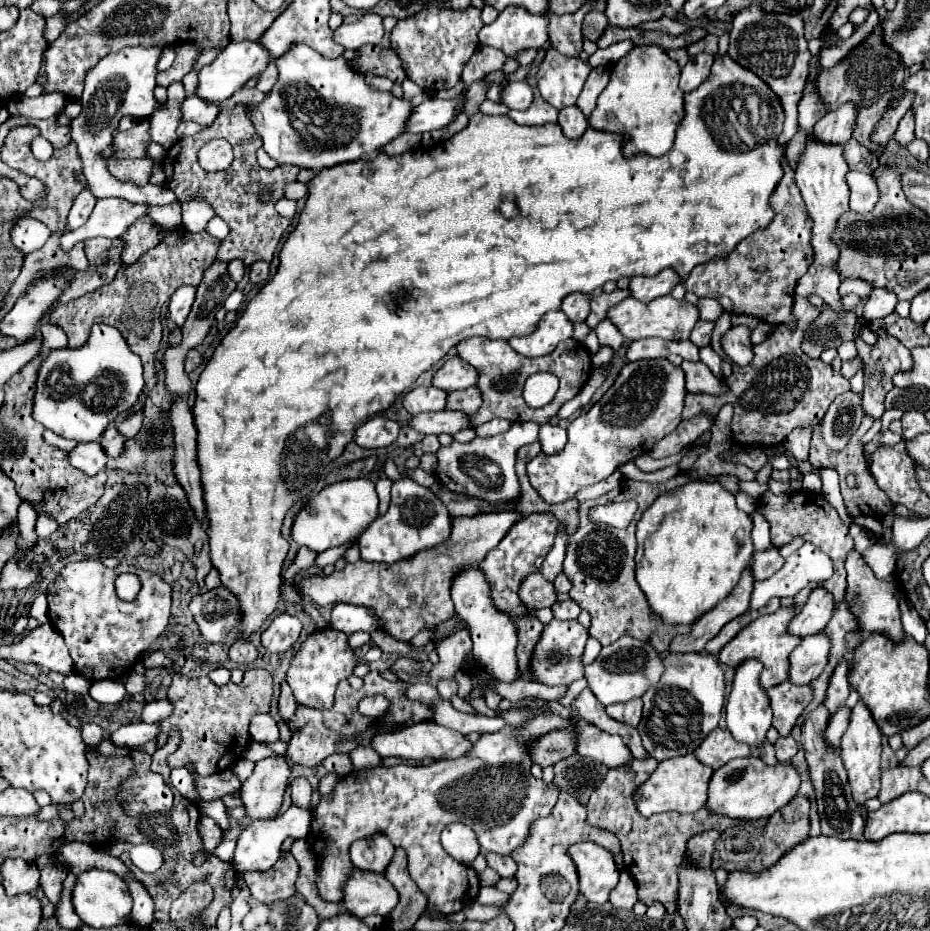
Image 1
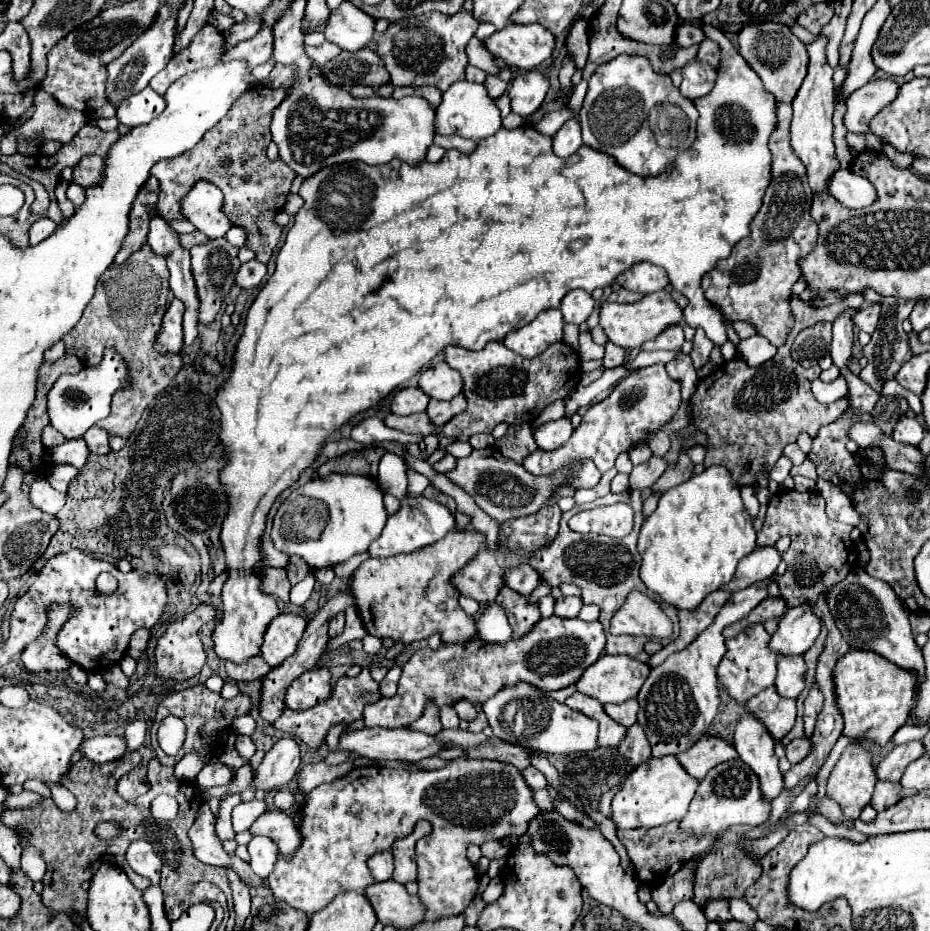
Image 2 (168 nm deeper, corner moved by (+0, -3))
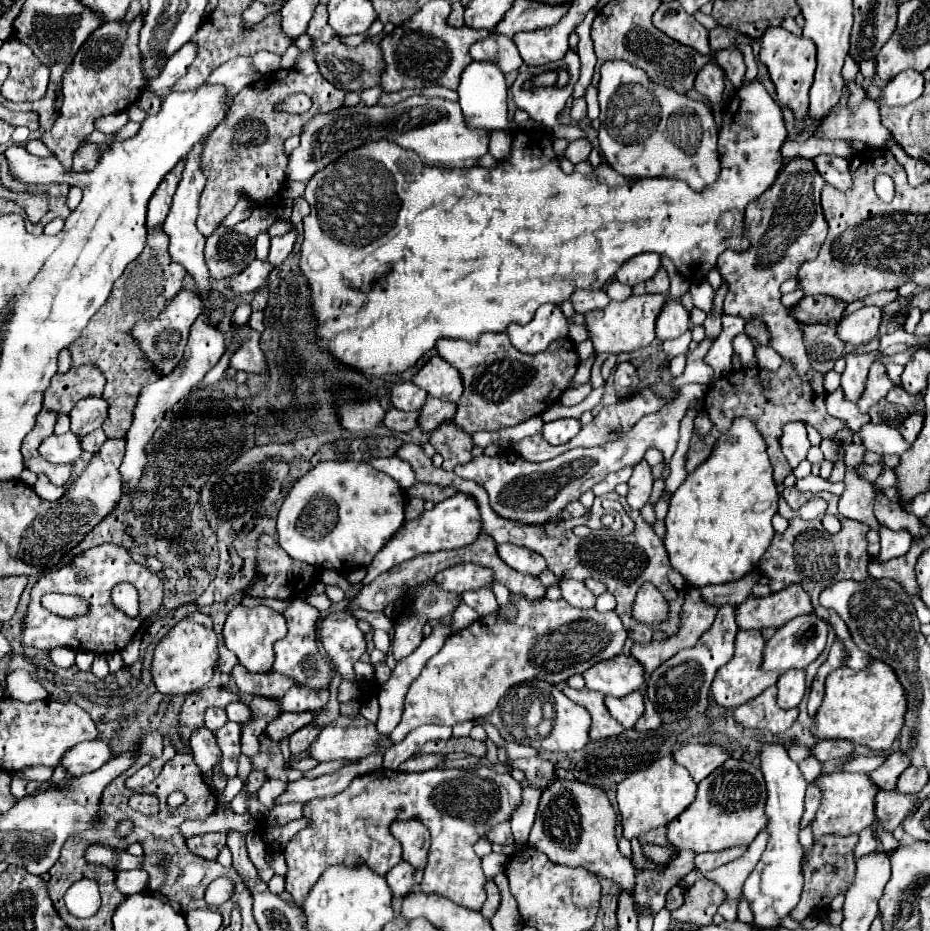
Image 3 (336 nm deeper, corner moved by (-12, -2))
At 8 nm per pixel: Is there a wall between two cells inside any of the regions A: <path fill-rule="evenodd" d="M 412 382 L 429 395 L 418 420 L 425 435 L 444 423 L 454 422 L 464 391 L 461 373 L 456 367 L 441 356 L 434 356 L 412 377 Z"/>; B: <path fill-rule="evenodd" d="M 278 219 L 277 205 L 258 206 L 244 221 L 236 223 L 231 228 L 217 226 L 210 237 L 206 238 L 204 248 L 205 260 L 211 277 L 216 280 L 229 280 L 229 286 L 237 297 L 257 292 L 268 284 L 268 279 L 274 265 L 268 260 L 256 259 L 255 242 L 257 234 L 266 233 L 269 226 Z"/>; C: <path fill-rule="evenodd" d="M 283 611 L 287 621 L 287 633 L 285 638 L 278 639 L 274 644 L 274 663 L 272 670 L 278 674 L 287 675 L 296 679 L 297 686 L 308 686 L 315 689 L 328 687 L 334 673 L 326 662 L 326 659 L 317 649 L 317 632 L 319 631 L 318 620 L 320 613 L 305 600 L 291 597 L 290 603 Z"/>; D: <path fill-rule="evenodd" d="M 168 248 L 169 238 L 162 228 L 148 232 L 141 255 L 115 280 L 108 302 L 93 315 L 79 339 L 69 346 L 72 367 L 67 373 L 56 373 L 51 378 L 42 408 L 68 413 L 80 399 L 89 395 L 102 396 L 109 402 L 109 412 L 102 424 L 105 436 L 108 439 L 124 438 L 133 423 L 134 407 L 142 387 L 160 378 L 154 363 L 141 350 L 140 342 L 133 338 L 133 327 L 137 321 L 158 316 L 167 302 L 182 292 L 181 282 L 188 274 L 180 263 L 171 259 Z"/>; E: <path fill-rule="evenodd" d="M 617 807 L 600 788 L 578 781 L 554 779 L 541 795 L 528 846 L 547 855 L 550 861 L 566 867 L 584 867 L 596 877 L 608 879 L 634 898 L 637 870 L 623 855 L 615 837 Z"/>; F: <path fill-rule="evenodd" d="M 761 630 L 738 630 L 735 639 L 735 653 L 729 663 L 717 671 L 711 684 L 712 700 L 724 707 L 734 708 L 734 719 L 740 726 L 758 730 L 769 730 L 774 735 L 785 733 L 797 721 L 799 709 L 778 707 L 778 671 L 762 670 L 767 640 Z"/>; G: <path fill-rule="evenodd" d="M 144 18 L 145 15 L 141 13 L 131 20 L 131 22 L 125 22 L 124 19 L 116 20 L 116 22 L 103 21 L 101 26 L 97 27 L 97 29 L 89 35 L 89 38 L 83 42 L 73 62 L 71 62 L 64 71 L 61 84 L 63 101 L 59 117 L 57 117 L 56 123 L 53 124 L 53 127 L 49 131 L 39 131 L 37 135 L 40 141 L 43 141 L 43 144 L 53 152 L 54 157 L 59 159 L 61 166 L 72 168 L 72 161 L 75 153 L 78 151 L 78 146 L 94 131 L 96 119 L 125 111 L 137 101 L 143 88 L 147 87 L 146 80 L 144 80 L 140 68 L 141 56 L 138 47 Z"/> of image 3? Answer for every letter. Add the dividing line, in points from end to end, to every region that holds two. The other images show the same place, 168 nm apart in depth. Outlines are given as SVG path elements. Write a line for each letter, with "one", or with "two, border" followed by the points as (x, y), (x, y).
A: two, border (429, 396), (443, 399), (457, 402)
B: two, border (255, 257), (246, 267), (229, 280)
C: one
D: two, border (72, 366), (93, 364), (105, 378), (102, 395)
E: one
F: two, border (775, 686), (768, 686), (758, 695), (734, 708)
G: one

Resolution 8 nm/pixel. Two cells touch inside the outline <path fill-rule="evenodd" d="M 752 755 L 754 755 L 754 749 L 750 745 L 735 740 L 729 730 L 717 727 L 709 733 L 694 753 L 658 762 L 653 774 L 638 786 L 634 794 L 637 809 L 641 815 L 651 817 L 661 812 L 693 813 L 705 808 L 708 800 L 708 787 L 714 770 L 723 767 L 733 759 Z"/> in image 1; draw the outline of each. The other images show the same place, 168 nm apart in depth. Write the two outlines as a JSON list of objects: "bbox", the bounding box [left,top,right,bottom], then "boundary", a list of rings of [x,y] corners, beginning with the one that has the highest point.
[{"bbox":[694,727,754,770],"boundary":[[[717,727],[695,749],[694,755],[703,765],[716,770],[733,759],[754,755],[754,749],[750,745],[735,740],[729,730]]]},{"bbox":[634,753,713,817],"boundary":[[[694,753],[658,762],[653,774],[638,786],[634,794],[639,813],[645,817],[651,817],[661,812],[693,813],[705,808],[713,773],[713,768],[703,765]]]}]

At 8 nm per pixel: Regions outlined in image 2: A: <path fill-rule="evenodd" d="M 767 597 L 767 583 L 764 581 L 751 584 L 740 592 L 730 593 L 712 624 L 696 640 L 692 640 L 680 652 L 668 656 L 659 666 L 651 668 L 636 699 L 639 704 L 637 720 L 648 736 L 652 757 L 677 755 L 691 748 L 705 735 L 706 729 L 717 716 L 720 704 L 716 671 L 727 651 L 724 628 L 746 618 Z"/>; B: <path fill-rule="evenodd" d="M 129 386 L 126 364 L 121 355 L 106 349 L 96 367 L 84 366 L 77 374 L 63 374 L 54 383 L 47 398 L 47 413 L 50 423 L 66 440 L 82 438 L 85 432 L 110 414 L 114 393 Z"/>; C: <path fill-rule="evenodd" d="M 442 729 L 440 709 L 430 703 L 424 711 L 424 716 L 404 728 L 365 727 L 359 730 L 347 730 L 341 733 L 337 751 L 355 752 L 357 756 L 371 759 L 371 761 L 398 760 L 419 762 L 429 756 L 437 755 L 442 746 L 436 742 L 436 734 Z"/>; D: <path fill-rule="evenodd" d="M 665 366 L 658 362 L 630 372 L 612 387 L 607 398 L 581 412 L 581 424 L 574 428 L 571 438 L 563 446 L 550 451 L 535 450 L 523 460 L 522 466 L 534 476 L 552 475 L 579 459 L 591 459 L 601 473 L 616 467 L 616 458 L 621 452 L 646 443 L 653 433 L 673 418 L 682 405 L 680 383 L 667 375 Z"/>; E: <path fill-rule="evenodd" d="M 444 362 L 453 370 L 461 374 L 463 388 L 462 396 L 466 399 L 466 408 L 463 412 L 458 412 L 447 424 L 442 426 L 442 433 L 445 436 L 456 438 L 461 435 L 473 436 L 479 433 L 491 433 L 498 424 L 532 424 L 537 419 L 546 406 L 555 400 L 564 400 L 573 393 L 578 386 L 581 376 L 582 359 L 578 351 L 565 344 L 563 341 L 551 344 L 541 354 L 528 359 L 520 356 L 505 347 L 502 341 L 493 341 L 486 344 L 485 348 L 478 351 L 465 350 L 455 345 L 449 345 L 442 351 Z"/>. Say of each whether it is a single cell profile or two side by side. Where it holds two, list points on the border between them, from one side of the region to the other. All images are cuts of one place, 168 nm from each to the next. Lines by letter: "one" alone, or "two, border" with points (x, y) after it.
A: one
B: one
C: two, border (407, 727), (421, 731), (434, 736)
D: one
E: one

